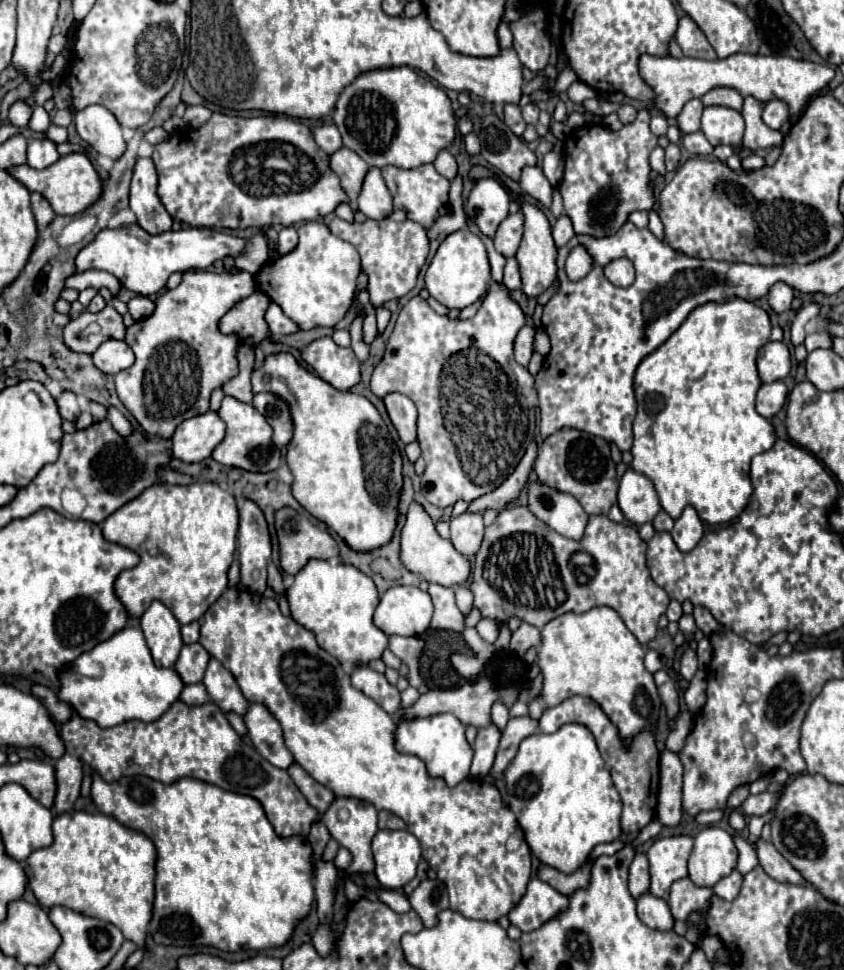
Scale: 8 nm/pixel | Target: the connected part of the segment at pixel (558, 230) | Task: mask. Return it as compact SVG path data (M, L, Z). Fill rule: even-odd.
M561 215L553 227L553 241L557 247L563 247L571 237L573 237L573 225L569 223L567 215Z

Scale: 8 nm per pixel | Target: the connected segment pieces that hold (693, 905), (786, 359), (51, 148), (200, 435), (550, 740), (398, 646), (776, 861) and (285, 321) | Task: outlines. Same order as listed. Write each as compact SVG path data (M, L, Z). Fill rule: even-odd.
M689 877L679 879L671 885L671 893L667 905L675 919L685 921L691 911L705 911L709 907L713 891L707 887L695 887Z
M769 341L757 355L757 369L763 383L785 379L791 371L791 353L783 341Z
M33 139L27 147L27 165L33 169L45 169L59 159L57 143L51 139Z
M215 411L191 417L177 427L173 441L173 457L185 463L207 459L225 437L225 423Z
M567 723L551 735L535 733L525 737L519 745L519 753L505 771L505 789L507 805L517 815L517 823L523 829L531 853L541 863L563 873L577 871L587 861L595 845L611 843L621 835L621 797L613 787L609 769L605 767L601 753L597 751L591 731L587 727L581 727L579 723Z
M391 635L389 637L389 649L409 667L409 685L419 689L419 685L423 681L421 681L419 671L417 671L417 661L419 661L419 653L423 649L423 639Z
M761 837L755 843L757 847L757 857L759 857L759 865L765 869L767 875L771 875L777 881L787 881L787 883L805 883L801 879L801 875L797 875L797 871L793 871L793 867L789 867L789 861L773 847L773 843L763 841Z
M271 303L269 309L265 311L265 321L267 321L269 333L273 333L273 335L291 335L291 333L299 331L299 327L275 303Z

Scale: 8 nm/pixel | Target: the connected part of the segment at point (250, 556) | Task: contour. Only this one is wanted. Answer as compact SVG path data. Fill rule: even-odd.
M245 501L239 509L239 561L241 585L253 593L267 589L267 561L271 557L271 537L255 503Z

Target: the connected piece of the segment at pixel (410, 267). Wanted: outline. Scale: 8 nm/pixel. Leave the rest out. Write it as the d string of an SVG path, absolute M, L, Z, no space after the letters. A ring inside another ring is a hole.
M335 217L329 223L329 229L337 237L353 243L355 249L359 251L361 267L369 275L369 295L371 295L371 303L375 307L379 307L391 299L399 299L415 287L419 269L423 267L427 253L429 253L429 239L425 235L425 229L419 223L415 223L411 219L403 221L401 225L393 223L391 219L385 219L385 221L367 219L365 223L347 223L347 221Z

